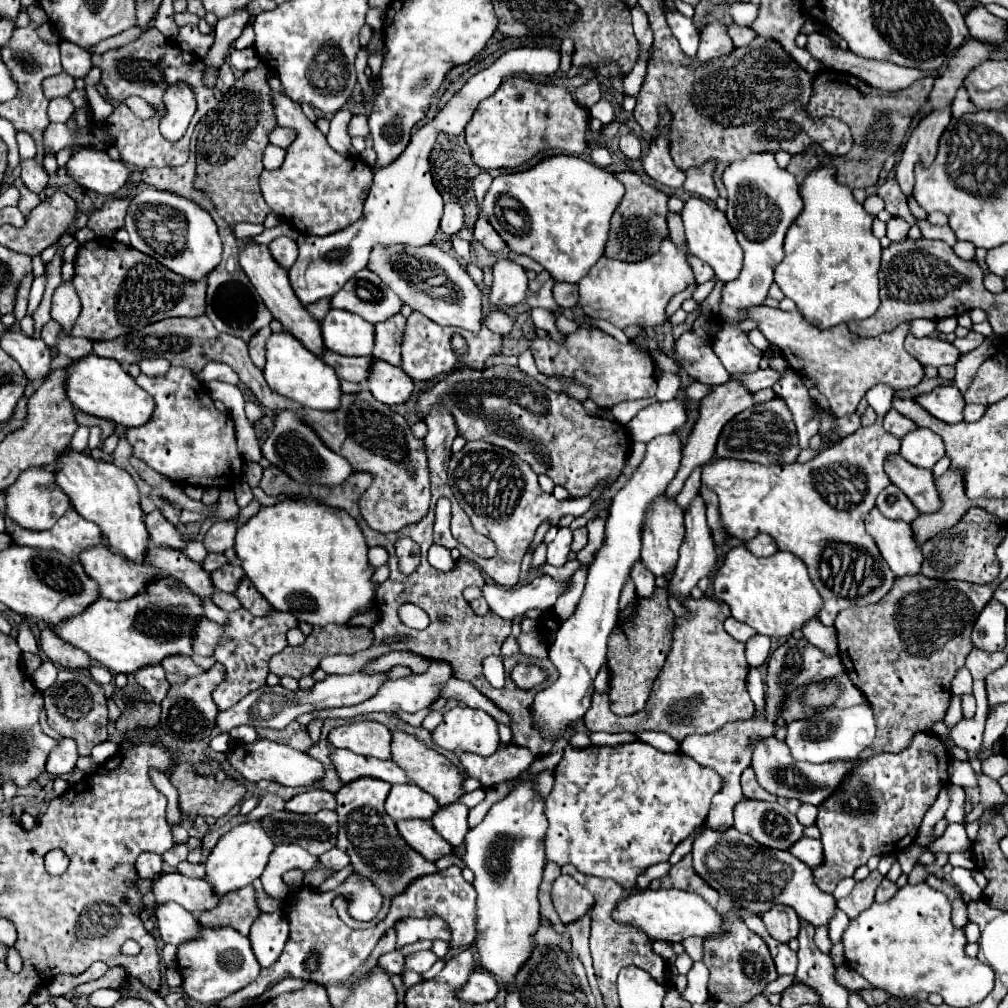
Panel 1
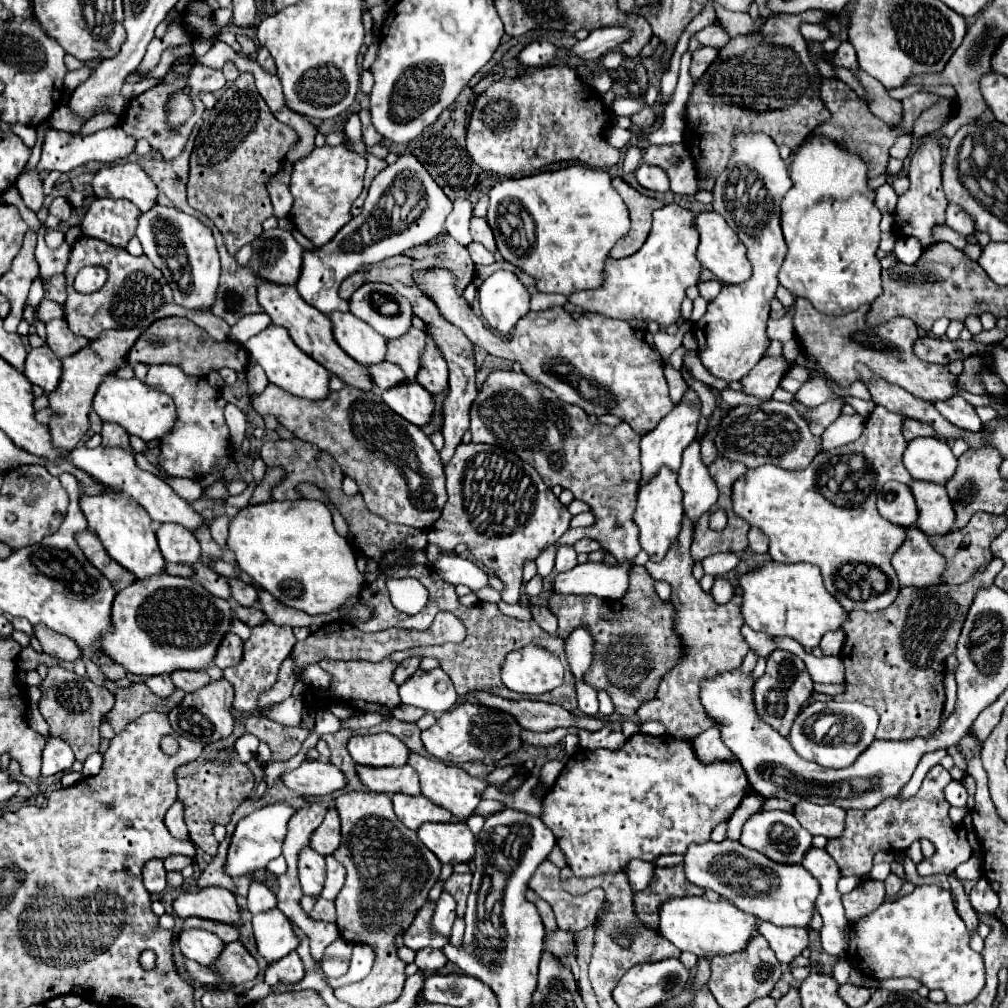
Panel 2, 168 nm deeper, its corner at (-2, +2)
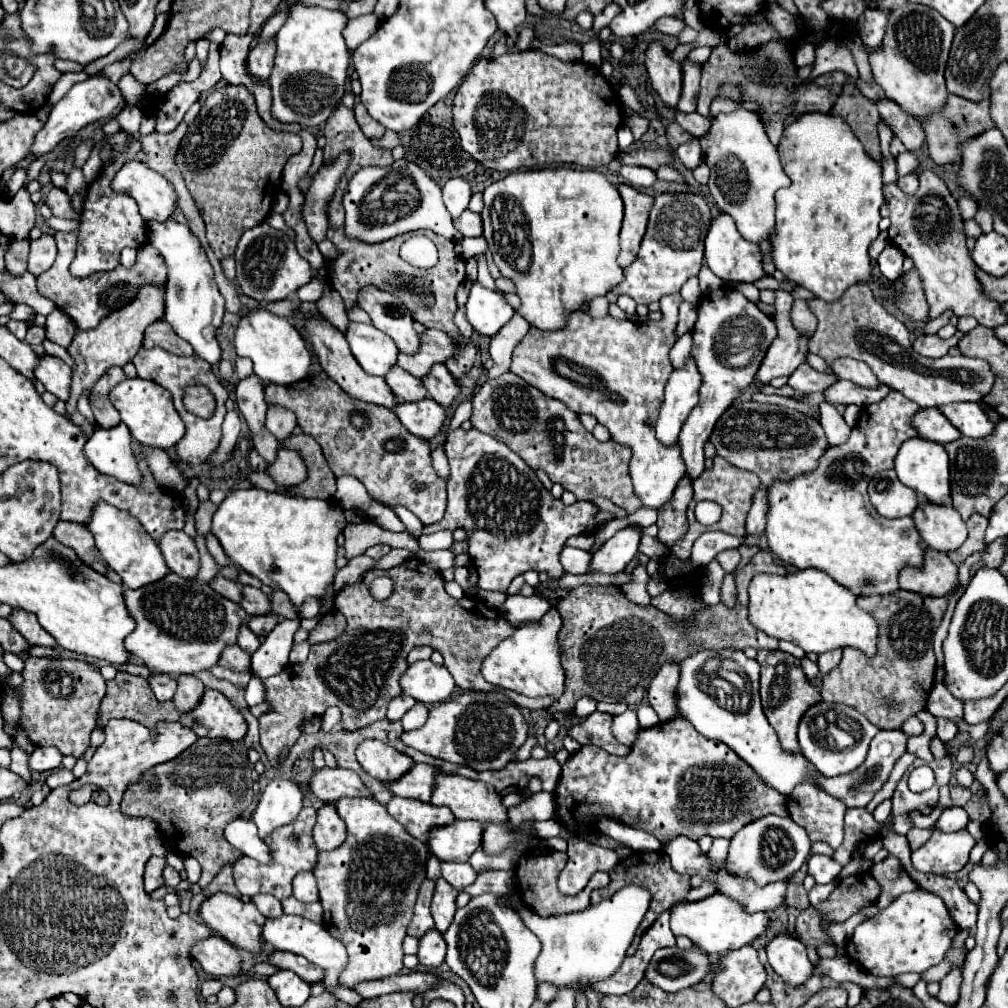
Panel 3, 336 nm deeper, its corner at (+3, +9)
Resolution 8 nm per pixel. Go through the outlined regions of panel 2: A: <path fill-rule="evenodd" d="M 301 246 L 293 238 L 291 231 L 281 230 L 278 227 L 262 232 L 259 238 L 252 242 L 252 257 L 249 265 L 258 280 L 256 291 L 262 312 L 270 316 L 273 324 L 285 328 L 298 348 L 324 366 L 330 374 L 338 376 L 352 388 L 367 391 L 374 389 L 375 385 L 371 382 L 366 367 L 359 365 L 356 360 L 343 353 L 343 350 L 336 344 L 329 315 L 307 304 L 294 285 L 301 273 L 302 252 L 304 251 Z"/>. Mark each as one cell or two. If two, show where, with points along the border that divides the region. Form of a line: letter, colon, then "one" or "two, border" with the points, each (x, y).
A: two, border (257, 277), (277, 281), (280, 284), (293, 285)

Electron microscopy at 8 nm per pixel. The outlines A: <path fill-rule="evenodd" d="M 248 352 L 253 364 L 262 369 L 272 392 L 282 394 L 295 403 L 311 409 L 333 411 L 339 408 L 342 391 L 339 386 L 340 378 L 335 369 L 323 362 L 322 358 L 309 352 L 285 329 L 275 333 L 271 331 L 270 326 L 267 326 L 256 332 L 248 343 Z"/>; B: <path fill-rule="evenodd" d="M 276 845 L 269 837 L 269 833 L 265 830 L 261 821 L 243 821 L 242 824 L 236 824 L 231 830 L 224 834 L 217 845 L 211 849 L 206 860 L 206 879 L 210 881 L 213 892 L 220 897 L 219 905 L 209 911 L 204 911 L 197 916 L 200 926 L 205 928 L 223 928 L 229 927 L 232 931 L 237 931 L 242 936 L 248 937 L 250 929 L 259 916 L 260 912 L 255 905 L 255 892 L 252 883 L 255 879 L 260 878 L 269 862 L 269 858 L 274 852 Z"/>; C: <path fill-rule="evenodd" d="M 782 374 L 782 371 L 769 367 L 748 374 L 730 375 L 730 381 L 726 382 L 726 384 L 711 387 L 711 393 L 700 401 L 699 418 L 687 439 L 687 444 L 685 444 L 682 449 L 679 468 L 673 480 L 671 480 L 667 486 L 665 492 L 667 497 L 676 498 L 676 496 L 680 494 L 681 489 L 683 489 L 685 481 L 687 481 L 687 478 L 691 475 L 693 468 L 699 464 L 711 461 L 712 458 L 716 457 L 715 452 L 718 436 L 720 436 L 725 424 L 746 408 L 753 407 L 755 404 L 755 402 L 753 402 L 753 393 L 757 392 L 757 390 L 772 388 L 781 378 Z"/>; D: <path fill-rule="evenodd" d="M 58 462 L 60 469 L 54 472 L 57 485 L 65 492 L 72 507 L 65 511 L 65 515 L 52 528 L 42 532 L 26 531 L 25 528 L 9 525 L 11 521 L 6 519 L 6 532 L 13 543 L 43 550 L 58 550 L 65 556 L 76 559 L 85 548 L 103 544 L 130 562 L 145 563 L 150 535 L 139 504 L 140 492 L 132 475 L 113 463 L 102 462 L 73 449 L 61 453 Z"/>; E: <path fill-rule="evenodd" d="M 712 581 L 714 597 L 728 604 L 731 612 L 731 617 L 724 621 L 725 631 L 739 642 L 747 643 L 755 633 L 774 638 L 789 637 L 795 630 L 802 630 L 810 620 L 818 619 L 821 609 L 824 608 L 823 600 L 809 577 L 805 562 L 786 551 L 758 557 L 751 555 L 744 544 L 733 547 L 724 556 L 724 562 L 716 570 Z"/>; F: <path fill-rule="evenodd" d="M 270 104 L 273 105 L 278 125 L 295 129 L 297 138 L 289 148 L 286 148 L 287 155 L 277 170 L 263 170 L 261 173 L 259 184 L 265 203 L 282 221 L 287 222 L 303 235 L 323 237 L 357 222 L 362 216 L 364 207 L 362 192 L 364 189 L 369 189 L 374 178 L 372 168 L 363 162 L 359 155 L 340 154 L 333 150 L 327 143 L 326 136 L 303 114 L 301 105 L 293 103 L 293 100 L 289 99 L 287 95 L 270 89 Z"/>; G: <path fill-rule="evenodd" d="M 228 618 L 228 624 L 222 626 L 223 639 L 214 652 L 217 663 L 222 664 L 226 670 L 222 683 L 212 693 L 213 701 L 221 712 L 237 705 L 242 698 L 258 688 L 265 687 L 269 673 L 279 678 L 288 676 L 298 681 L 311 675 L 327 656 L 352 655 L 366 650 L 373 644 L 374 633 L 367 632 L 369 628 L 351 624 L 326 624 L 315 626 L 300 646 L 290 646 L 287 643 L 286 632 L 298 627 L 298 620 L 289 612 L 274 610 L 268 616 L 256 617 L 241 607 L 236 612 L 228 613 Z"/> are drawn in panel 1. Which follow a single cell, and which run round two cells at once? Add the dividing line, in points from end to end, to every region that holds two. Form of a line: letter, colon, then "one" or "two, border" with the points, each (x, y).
A: two, border (272, 332), (265, 341), (265, 362), (262, 369)
B: two, border (251, 885), (232, 889), (220, 897)
C: two, border (730, 379), (739, 378), (753, 392)
D: two, border (71, 507), (96, 525), (106, 544)
E: two, border (731, 617), (747, 623), (756, 632)
F: one
G: two, border (288, 645), (268, 660), (267, 667), (269, 672)

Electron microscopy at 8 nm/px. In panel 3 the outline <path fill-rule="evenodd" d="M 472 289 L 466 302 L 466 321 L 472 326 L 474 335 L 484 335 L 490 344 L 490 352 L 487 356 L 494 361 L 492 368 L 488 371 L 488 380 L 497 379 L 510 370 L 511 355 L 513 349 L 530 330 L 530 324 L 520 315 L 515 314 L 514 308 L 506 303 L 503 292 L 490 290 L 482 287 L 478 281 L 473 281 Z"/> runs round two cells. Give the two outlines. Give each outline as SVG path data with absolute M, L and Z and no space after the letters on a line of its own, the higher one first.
M473 281L466 302L466 321L472 326L474 335L484 335L486 340L495 338L500 329L515 315L514 308L506 303L503 292L482 287Z
M515 314L503 329L488 341L490 352L487 356L494 361L492 368L488 371L488 380L497 379L510 370L511 355L513 349L530 330L530 324L520 315Z

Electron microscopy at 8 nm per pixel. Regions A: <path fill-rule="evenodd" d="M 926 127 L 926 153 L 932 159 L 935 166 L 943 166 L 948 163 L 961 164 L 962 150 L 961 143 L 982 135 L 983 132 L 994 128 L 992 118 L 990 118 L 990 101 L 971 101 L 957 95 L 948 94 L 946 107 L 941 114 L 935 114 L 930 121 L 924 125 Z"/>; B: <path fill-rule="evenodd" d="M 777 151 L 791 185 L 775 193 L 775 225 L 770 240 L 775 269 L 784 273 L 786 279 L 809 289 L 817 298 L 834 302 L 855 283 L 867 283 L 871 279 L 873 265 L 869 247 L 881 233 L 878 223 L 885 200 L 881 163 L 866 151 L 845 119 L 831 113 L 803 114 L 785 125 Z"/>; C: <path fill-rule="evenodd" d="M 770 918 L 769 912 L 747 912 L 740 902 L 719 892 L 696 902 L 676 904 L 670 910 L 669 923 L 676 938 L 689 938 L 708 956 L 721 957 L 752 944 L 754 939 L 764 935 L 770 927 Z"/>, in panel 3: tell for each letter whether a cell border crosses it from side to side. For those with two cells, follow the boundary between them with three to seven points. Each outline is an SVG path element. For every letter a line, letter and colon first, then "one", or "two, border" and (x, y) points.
A: one
B: one
C: one

